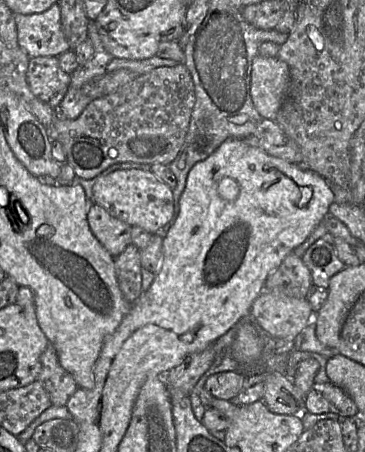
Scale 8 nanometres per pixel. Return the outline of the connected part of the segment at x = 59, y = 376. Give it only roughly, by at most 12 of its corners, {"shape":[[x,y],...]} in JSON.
{"shape":[[49,344],[37,378],[53,406],[64,406],[78,388]]}

